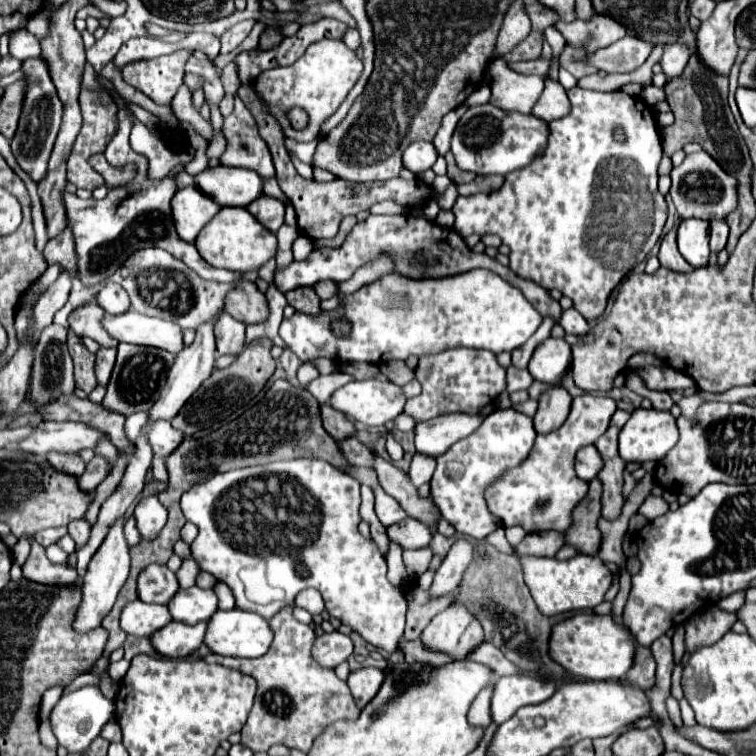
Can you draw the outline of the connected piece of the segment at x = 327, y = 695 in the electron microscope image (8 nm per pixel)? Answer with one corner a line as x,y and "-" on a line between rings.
285,606
271,620
273,642
267,654
247,660
247,658
225,658
209,654
205,660
223,664
227,668
249,674
257,680
257,694
253,710
247,724
241,730
241,744
253,752
267,752
273,744
285,744
287,748
297,748
309,752
313,740
337,720
355,720
359,708
349,692
345,680
337,678
331,668
319,666
311,658
311,646
315,640
313,628
301,624
293,618
293,606

